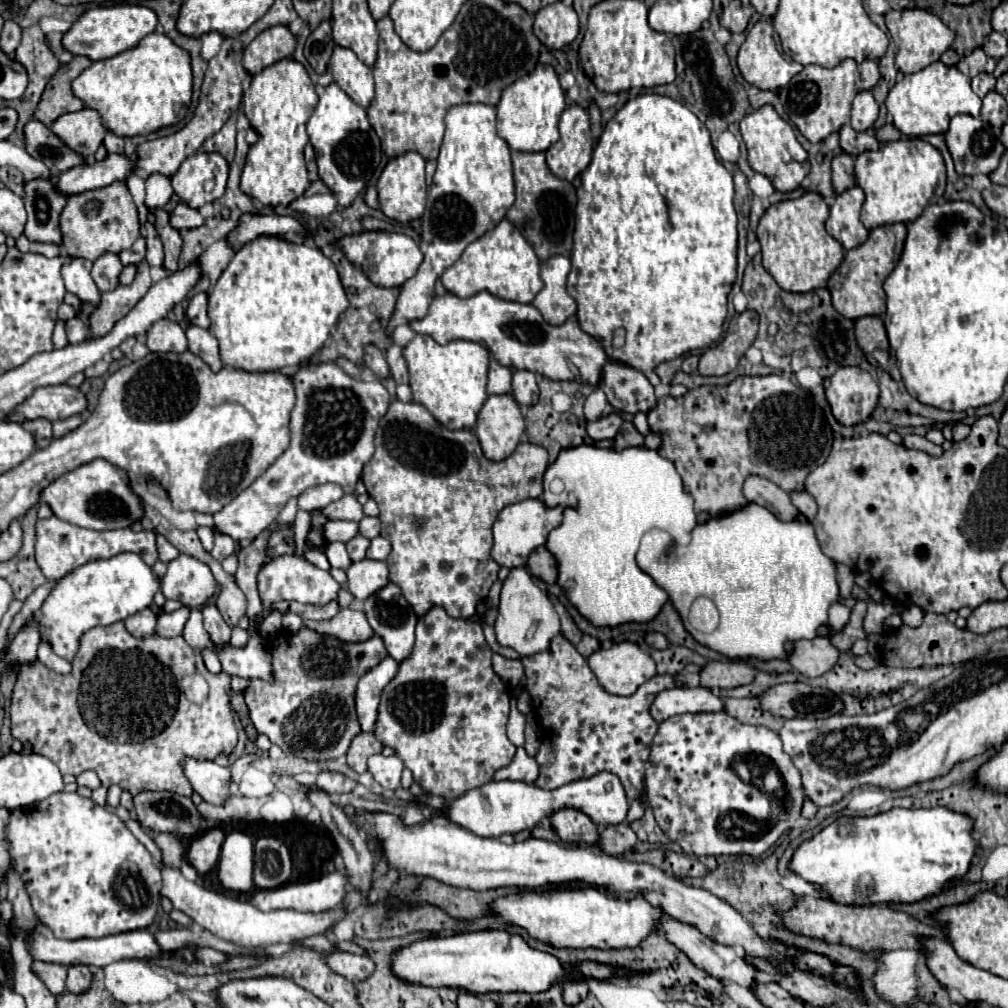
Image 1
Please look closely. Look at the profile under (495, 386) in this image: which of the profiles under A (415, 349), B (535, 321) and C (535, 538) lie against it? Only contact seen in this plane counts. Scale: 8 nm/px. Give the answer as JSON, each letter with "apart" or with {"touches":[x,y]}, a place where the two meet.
{"A":{"touches":[486,378]},"B":{"touches":[501,364]},"C":"apart"}

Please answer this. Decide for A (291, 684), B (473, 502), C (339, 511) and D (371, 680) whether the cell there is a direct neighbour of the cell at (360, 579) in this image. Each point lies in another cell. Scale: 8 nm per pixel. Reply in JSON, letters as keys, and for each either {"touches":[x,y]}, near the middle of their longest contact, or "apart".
{"A":"apart","B":{"touches":[387,570]},"C":"apart","D":"apart"}

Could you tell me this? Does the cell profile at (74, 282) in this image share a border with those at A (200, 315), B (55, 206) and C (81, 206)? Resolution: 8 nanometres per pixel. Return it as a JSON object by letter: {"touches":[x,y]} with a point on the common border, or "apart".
{"A":"apart","B":"apart","C":{"touches":[82,258]}}

